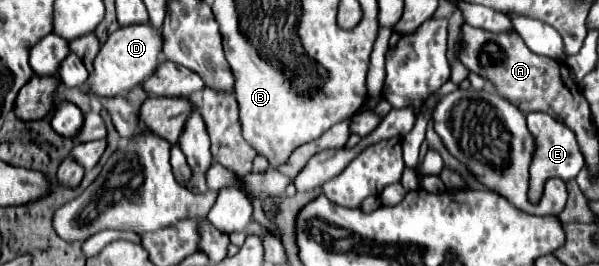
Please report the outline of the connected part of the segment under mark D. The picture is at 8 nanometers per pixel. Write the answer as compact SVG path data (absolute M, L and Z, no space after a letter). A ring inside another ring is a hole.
M150 24L118 28L108 36L98 56L94 58L94 72L88 76L86 84L82 86L82 92L100 98L112 98L130 92L134 86L142 84L154 74L154 70L158 68L160 50L162 50L160 30L154 30Z

